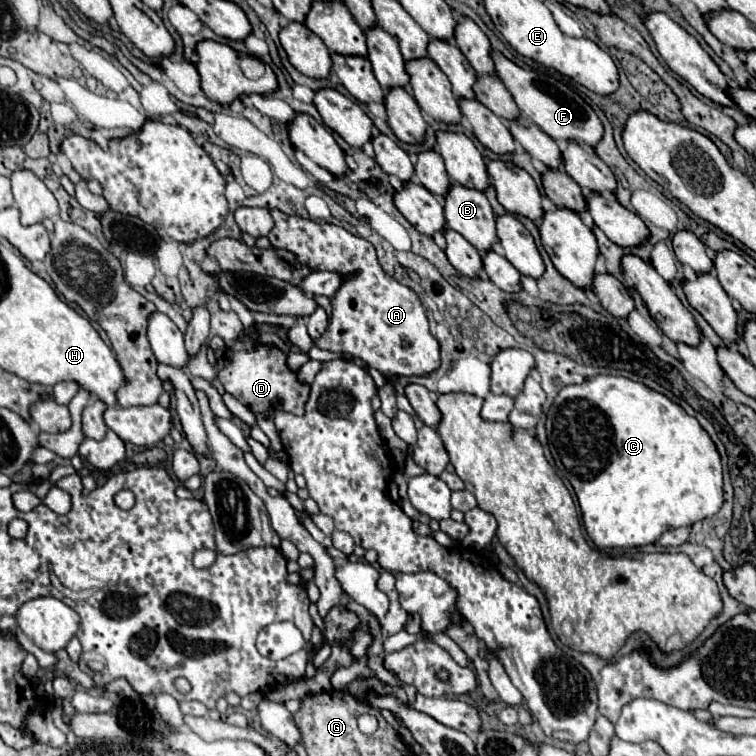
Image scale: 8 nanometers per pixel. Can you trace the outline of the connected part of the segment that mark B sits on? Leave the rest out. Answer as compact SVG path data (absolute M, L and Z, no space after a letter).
M451 184L447 194L445 194L445 222L449 228L457 230L463 238L467 238L479 252L491 250L491 244L497 240L495 234L495 218L493 218L493 210L491 204L487 200L487 196L481 190L475 188L465 188L461 184Z

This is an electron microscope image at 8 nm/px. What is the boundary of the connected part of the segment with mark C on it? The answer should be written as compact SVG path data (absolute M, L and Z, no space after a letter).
M595 376L595 378L585 380L583 384L571 384L571 386L561 388L553 406L547 412L547 438L549 438L549 450L551 450L551 456L555 460L555 466L561 472L561 476L565 476L571 482L577 500L579 500L579 506L581 506L585 530L597 548L633 548L633 546L651 544L651 542L659 540L661 534L671 530L671 528L691 526L697 520L703 520L703 518L717 514L721 504L723 504L721 456L719 456L713 440L709 438L709 434L679 404L669 400L665 394L647 388L641 382L633 382L633 380L623 378L623 376Z

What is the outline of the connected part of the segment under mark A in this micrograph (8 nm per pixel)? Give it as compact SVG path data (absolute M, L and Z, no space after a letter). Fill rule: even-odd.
M275 208L269 212L275 226L271 228L267 238L275 248L291 250L299 258L299 262L303 262L311 270L341 272L349 278L331 299L333 312L329 326L324 334L314 341L317 347L353 354L385 376L429 374L439 366L439 342L429 332L423 304L411 288L399 284L383 272L375 248L367 240L353 236L345 228L329 222L289 216ZM351 272L359 274L351 276Z

